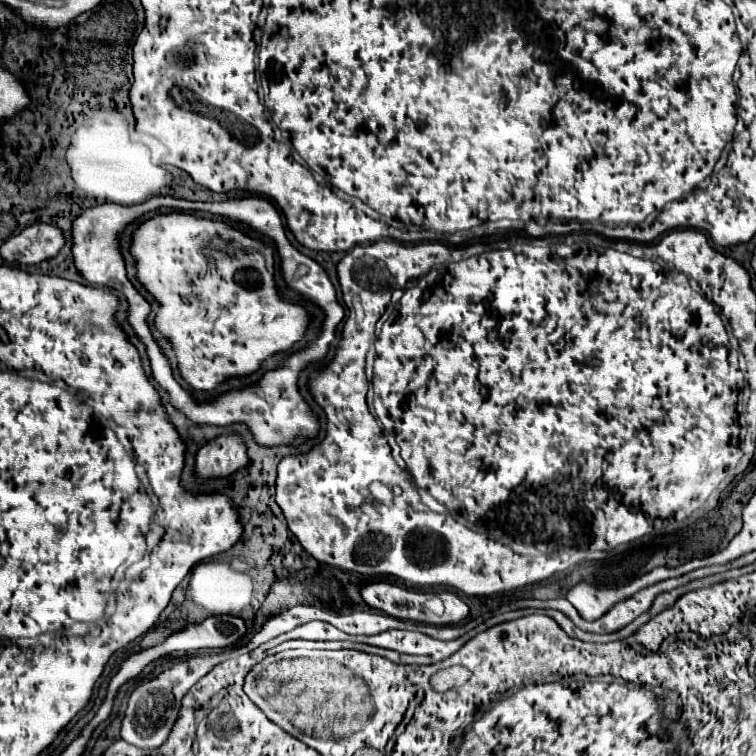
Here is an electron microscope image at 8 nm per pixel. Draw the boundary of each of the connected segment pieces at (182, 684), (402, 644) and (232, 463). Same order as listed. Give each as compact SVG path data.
M195 654L187 660L175 662L169 670L163 670L155 678L143 680L141 684L137 684L129 696L125 718L121 722L121 738L137 748L145 748L145 750L159 748L167 740L167 736L177 720L179 708L181 708L181 698L189 692L189 688L195 682L199 682L199 678L209 674L211 668L219 662L221 662L219 654Z
M387 630L381 632L379 636L369 636L369 638L359 638L355 642L365 642L365 644L373 644L373 646L381 646L381 648L391 648L403 654L427 654L433 656L437 660L451 656L455 650L459 650L469 636L461 636L457 640L451 642L443 642L443 640L435 640L427 634L421 632L409 632L409 630Z
M227 434L205 444L195 456L197 478L225 478L247 464L245 444L241 436Z

